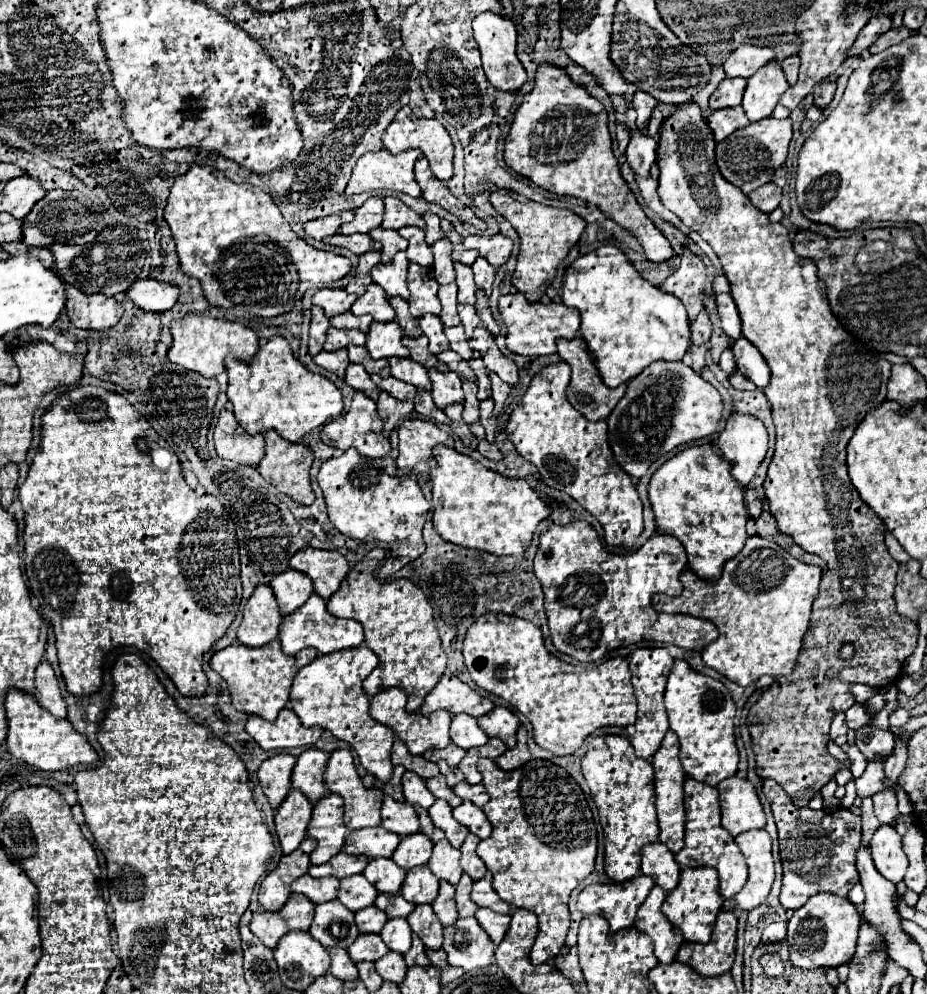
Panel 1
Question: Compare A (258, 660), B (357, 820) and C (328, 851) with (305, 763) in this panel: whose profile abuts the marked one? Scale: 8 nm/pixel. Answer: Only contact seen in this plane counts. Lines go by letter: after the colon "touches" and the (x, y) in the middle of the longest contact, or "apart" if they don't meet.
A: apart
B: touches (323, 774)
C: touches (321, 798)

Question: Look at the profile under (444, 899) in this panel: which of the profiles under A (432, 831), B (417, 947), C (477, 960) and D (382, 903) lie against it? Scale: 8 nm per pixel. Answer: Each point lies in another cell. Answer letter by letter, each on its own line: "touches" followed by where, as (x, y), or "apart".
A: apart
B: apart
C: touches (451, 924)
D: apart

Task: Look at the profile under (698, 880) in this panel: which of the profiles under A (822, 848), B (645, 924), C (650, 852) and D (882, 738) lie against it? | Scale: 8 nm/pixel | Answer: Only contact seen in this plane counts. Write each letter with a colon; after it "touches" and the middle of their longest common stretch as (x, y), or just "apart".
A: apart
B: touches (669, 920)
C: touches (678, 882)
D: apart

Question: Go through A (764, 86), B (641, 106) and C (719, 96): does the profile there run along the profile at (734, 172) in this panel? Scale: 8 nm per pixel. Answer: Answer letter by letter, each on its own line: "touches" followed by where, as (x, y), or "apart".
A: touches (761, 119)
B: apart
C: apart

